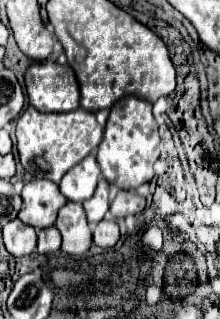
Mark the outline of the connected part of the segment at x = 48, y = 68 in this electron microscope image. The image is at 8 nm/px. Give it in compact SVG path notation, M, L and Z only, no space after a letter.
M33 63L25 73L25 89L37 111L61 113L79 107L79 83L69 65Z

